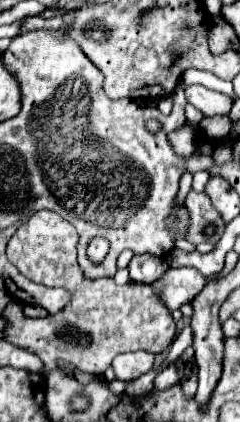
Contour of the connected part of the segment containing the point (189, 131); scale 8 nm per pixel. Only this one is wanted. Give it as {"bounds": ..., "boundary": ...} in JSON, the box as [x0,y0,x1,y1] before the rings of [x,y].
{"bounds":[169,123,195,157],"boundary":[[[189,123],[183,129],[169,133],[169,141],[173,141],[173,147],[183,157],[187,157],[193,151],[193,137],[195,137],[195,127],[191,127]]]}

